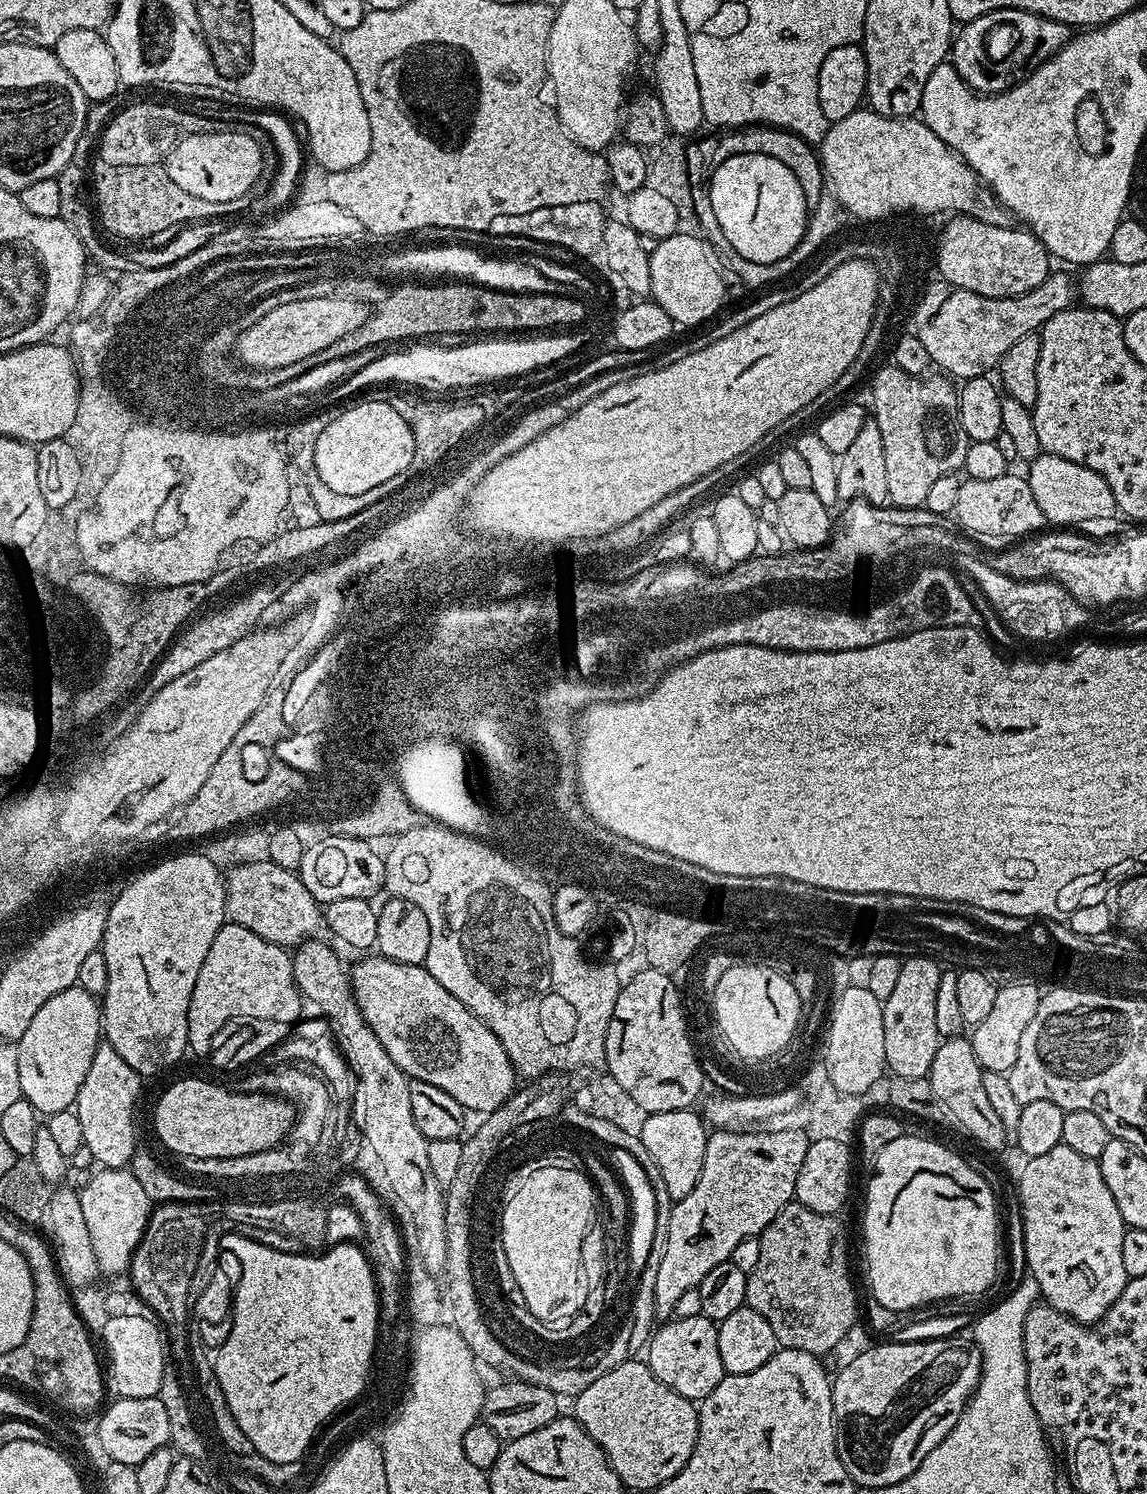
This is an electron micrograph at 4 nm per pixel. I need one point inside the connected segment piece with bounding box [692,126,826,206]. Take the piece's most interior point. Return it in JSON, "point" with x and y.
{"point":[803,160]}

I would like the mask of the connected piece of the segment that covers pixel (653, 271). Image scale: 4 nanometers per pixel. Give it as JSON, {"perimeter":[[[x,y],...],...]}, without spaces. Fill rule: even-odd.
{"perimeter":[[[678,230],[660,241],[658,250],[650,256],[651,299],[665,310],[676,326],[711,321],[724,304],[724,280],[719,266],[712,261],[709,245],[684,231]]]}

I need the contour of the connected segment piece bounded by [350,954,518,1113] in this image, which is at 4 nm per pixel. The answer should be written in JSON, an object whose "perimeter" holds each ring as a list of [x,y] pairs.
{"perimeter":[[[368,954],[361,964],[351,965],[350,983],[353,992],[356,993],[356,1001],[362,1010],[362,1018],[366,1018],[366,1022],[370,1026],[370,1030],[374,1030],[374,1034],[378,1034],[378,1042],[382,1042],[387,1046],[390,1059],[393,1060],[394,1066],[398,1066],[398,1070],[402,1070],[408,1075],[409,1081],[413,1080],[430,1080],[434,1086],[438,1086],[442,1090],[446,1090],[446,1094],[450,1094],[450,1098],[454,1098],[454,1102],[458,1102],[464,1109],[480,1110],[487,1113],[498,1110],[512,1096],[518,1088],[518,1073],[512,1066],[512,1059],[506,1054],[506,1050],[502,1046],[502,1042],[498,1042],[498,1038],[490,1030],[490,1026],[486,1026],[472,1011],[466,1006],[462,1006],[462,1002],[458,1002],[458,998],[454,998],[454,994],[450,994],[450,990],[446,990],[446,986],[442,986],[442,982],[438,982],[438,978],[434,978],[428,969],[418,964],[403,964],[402,962],[394,962],[388,960],[379,954]]]}

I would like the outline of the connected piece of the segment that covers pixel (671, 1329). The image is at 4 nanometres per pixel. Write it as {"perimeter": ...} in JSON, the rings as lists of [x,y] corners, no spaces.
{"perimeter":[[[704,1315],[694,1318],[675,1318],[661,1323],[655,1329],[646,1347],[648,1368],[670,1390],[682,1394],[682,1398],[699,1402],[704,1400],[725,1378],[722,1354],[718,1354],[718,1327]]]}

